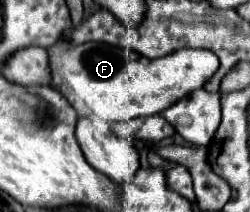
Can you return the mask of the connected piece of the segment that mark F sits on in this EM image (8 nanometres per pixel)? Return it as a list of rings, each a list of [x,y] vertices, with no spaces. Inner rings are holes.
[[[86,42],[62,54],[60,76],[78,94],[90,112],[106,122],[122,122],[160,114],[184,96],[202,88],[218,70],[220,60],[210,50],[182,48],[164,58],[144,58],[102,42]]]

